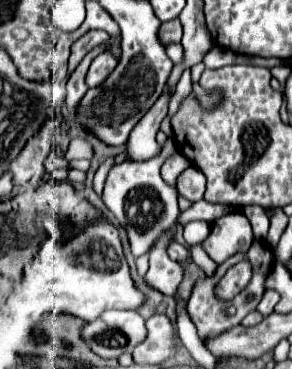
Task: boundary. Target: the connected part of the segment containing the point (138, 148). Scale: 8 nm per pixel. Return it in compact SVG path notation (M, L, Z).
M165 89L163 95L155 101L155 105L143 115L143 121L135 125L135 129L129 135L129 159L145 161L155 157L161 151L159 143L155 141L155 135L159 131L161 121L167 115L169 99L171 99L171 93L169 89Z

